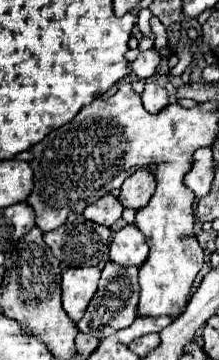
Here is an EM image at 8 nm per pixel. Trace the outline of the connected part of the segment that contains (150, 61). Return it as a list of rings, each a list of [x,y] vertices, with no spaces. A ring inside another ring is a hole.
[[[150,49],[150,51],[140,53],[138,59],[136,59],[134,63],[130,63],[130,69],[132,69],[132,73],[134,73],[138,79],[146,81],[146,79],[150,79],[150,77],[156,73],[156,65],[158,65],[158,63],[160,63],[158,51],[156,51],[156,49]]]

